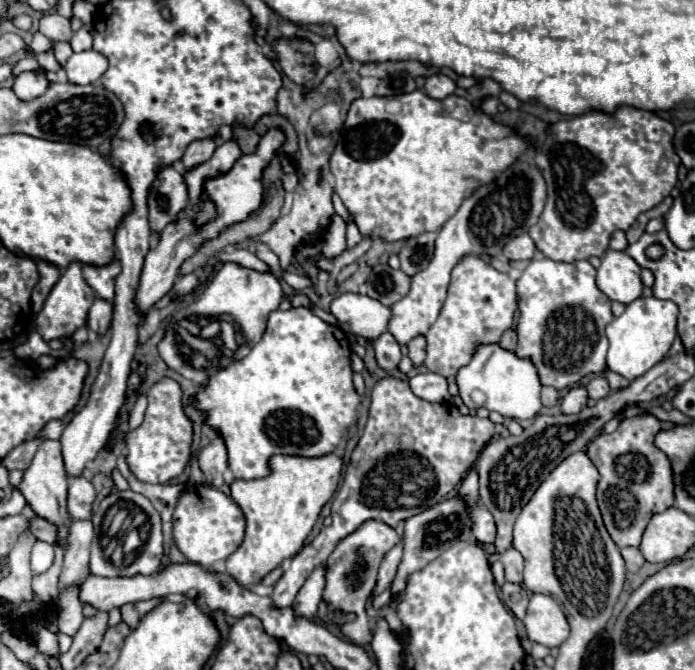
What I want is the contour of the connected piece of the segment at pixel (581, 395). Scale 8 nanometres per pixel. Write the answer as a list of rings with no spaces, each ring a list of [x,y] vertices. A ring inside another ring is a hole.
[[[576,386],[562,398],[560,404],[564,414],[576,414],[586,408],[586,402],[588,402],[588,390],[584,386]]]

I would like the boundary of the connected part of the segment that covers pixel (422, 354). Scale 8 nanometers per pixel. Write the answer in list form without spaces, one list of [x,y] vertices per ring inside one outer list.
[[[418,336],[416,340],[412,340],[408,344],[408,356],[410,356],[414,368],[424,364],[424,358],[426,358],[426,338],[424,336]]]

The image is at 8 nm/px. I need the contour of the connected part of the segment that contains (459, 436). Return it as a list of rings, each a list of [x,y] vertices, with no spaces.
[[[384,378],[384,380],[380,380],[380,382],[374,386],[374,390],[372,390],[372,404],[370,404],[368,424],[366,424],[366,428],[364,428],[364,434],[362,434],[358,446],[356,446],[354,452],[352,452],[352,458],[350,458],[350,464],[348,464],[348,470],[346,470],[346,476],[344,476],[344,484],[342,484],[342,488],[338,490],[338,494],[336,494],[336,498],[334,498],[334,502],[332,502],[332,524],[330,524],[328,528],[322,528],[322,532],[320,532],[312,542],[308,542],[308,544],[290,560],[290,566],[284,570],[282,578],[274,584],[274,592],[272,592],[274,604],[276,604],[278,608],[290,606],[290,604],[294,602],[298,590],[302,588],[304,580],[306,580],[318,566],[324,564],[324,560],[332,554],[332,550],[336,548],[336,544],[338,544],[340,540],[344,540],[348,534],[356,532],[364,522],[368,522],[368,520],[380,520],[380,522],[384,522],[386,526],[396,528],[398,522],[404,522],[404,520],[408,520],[408,518],[412,518],[412,516],[424,512],[424,508],[430,508],[430,506],[436,506],[438,502],[442,502],[442,500],[466,478],[466,474],[470,472],[470,468],[472,468],[474,462],[478,460],[478,456],[480,456],[480,452],[484,450],[484,446],[494,438],[494,434],[496,434],[496,432],[494,432],[494,424],[492,424],[488,418],[478,418],[478,416],[472,416],[472,414],[462,416],[454,404],[432,404],[432,402],[426,402],[426,400],[418,398],[418,396],[410,390],[410,384],[404,382],[404,380],[396,380],[396,378]]]

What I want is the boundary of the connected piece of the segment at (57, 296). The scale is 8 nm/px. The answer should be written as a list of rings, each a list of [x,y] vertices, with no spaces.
[[[72,262],[60,276],[60,280],[56,282],[56,286],[52,288],[52,292],[48,294],[40,314],[34,318],[36,322],[36,332],[48,342],[54,338],[68,338],[72,336],[76,330],[80,330],[82,326],[86,326],[88,320],[88,310],[94,304],[96,294],[94,290],[86,284],[84,276],[82,276],[82,264],[80,262]]]

